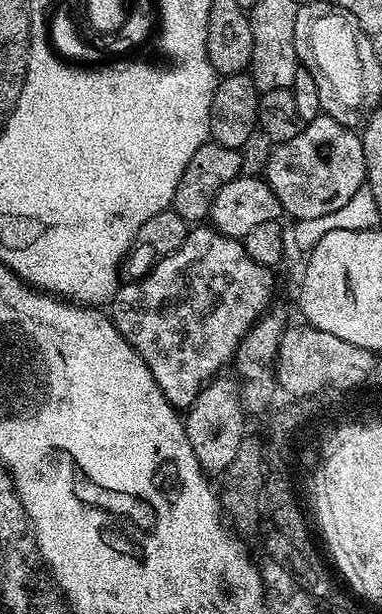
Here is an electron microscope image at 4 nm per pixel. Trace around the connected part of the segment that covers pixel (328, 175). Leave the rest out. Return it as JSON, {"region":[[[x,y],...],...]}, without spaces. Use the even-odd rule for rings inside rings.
{"region":[[[320,114],[315,120],[306,121],[297,138],[289,138],[289,142],[284,144],[275,144],[271,149],[265,173],[271,193],[277,198],[280,209],[286,215],[287,212],[291,215],[292,221],[333,214],[333,210],[345,206],[345,202],[349,202],[349,198],[353,198],[353,194],[357,194],[357,190],[364,187],[366,178],[365,150],[360,133],[326,114]]]}

